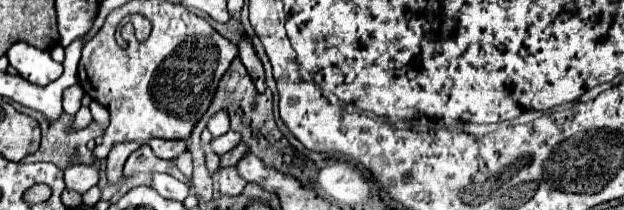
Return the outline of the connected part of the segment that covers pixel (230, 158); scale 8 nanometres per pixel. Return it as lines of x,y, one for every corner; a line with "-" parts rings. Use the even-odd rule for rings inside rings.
238,144
234,150
224,154
224,158
220,158
220,166
234,166
246,152
248,152
248,148
244,144

